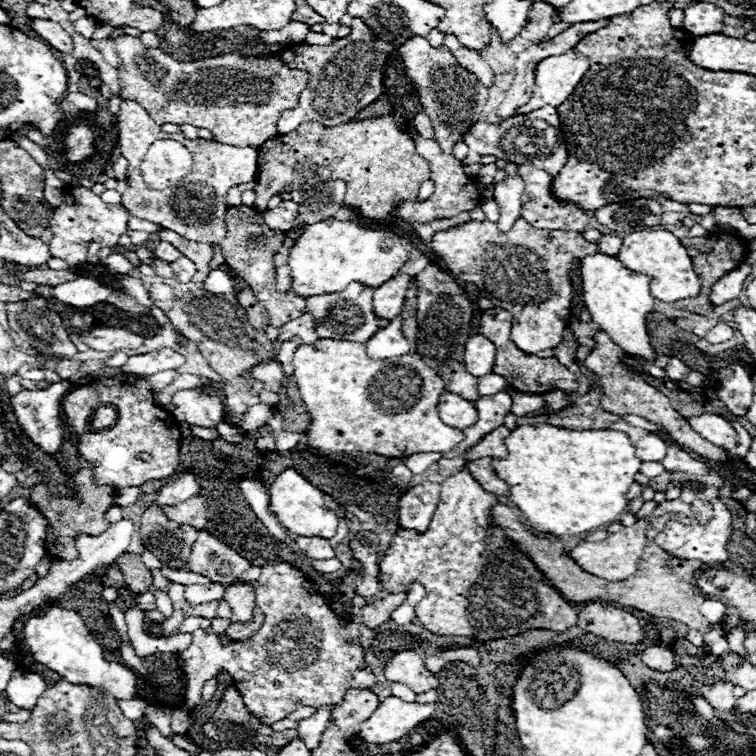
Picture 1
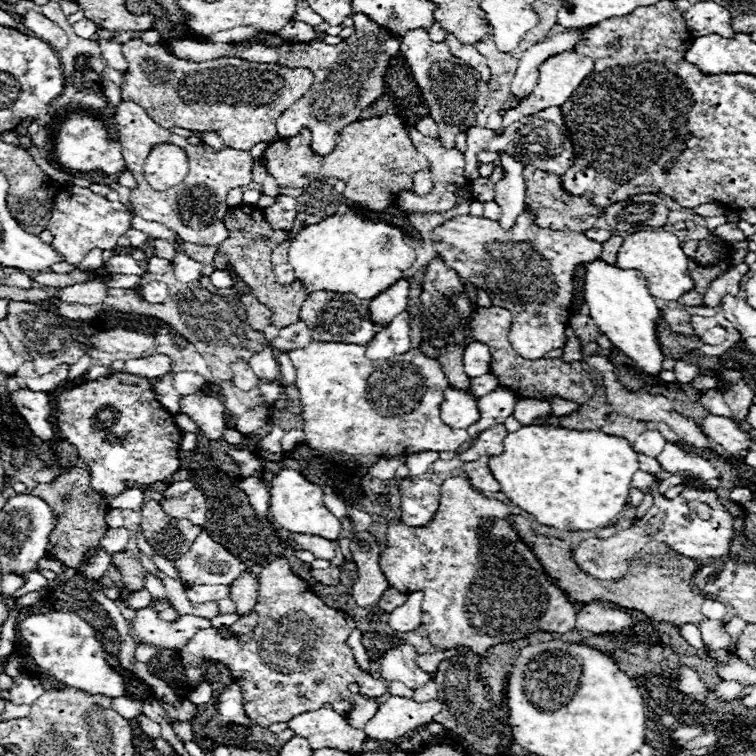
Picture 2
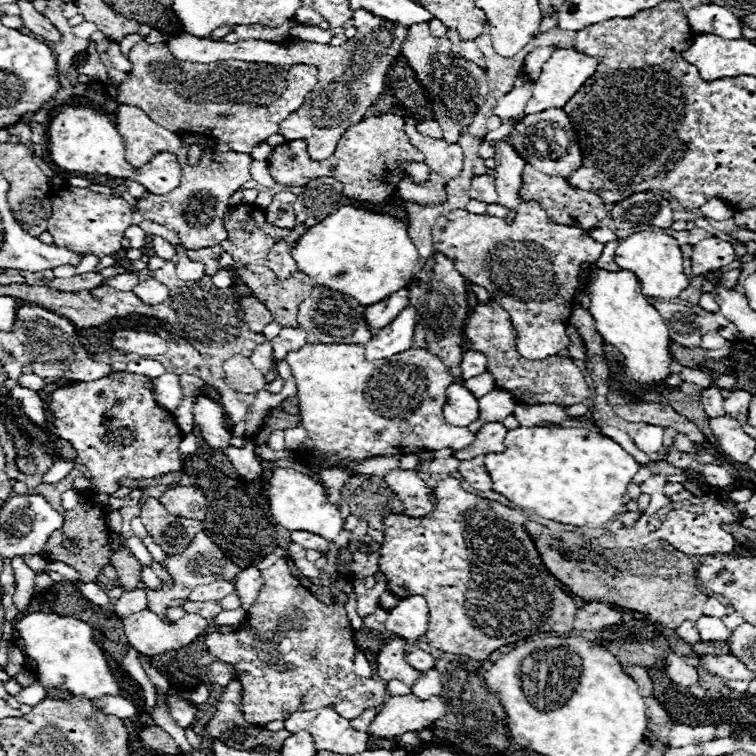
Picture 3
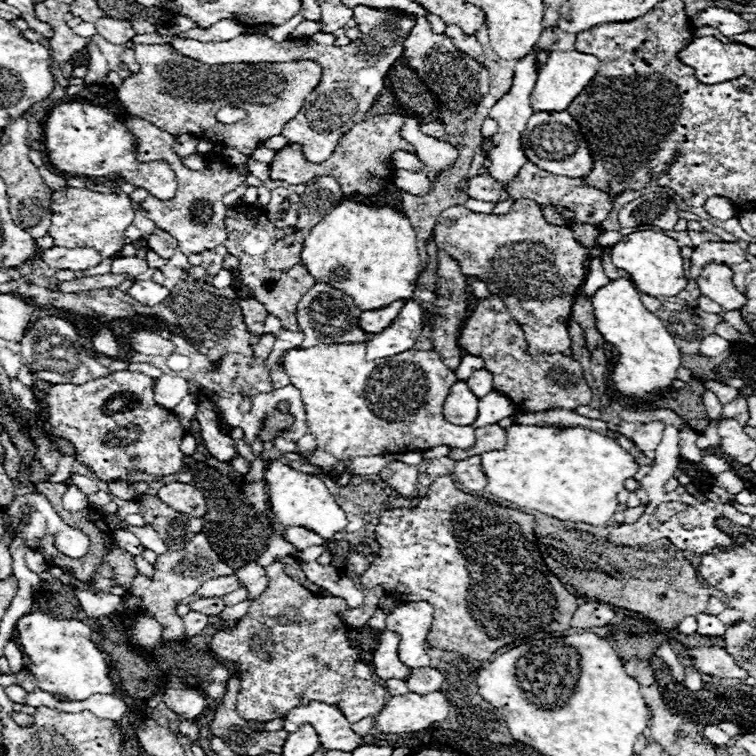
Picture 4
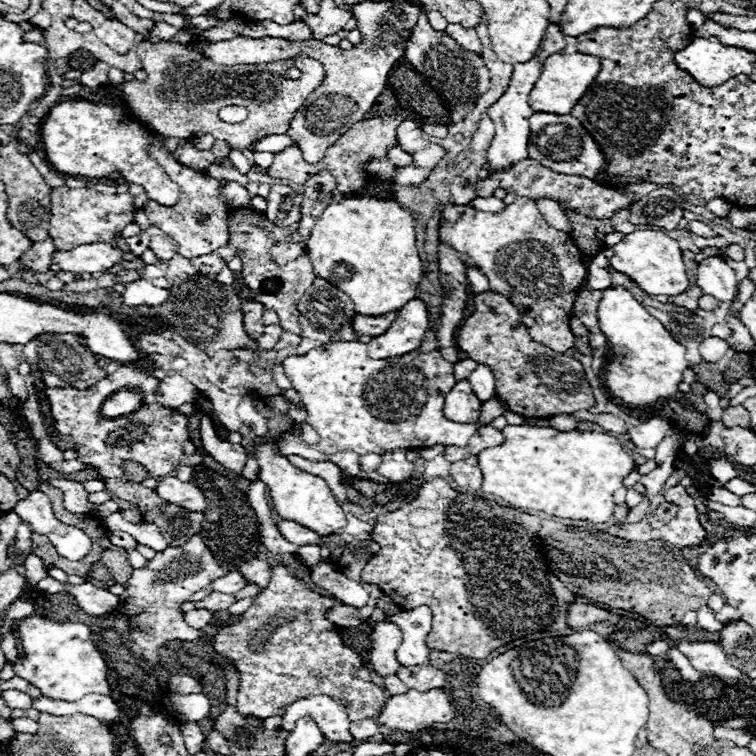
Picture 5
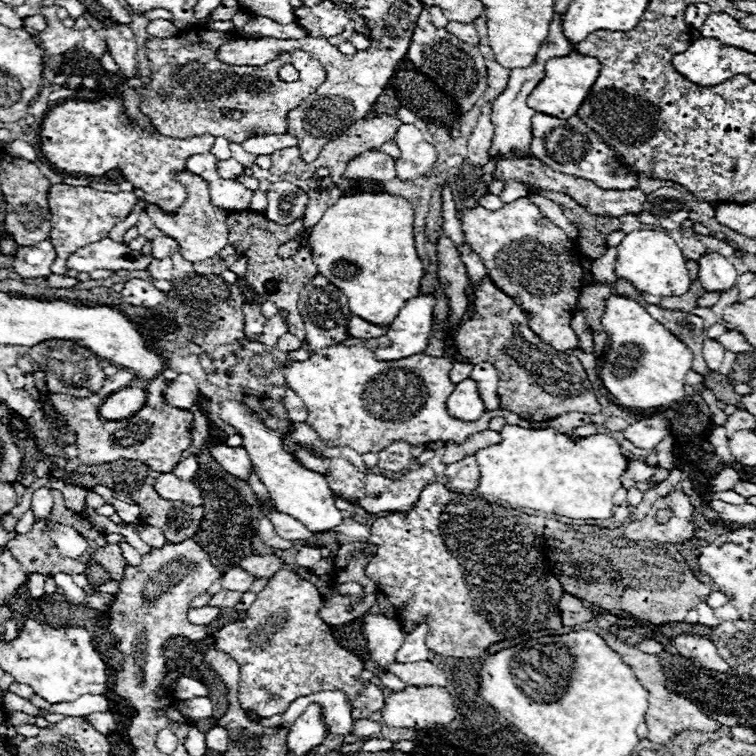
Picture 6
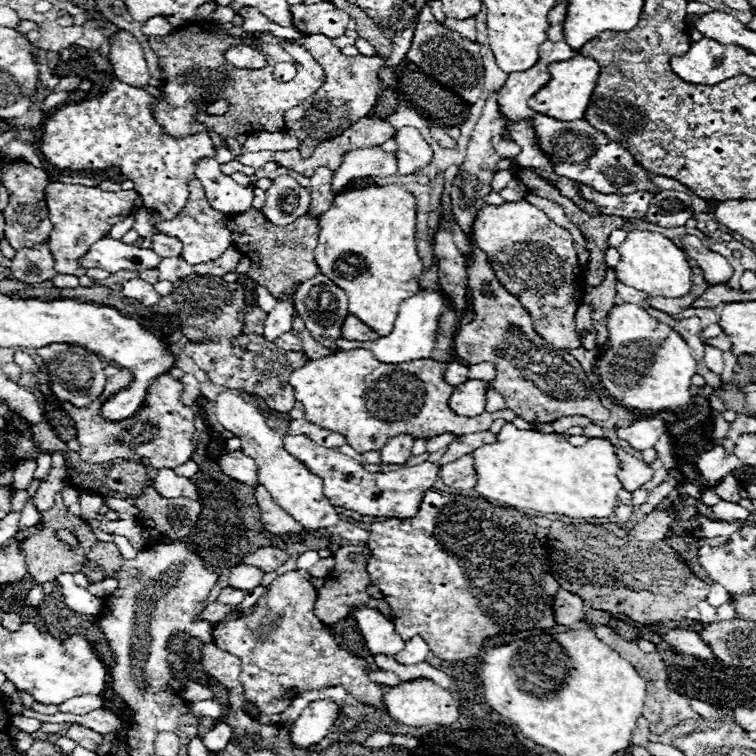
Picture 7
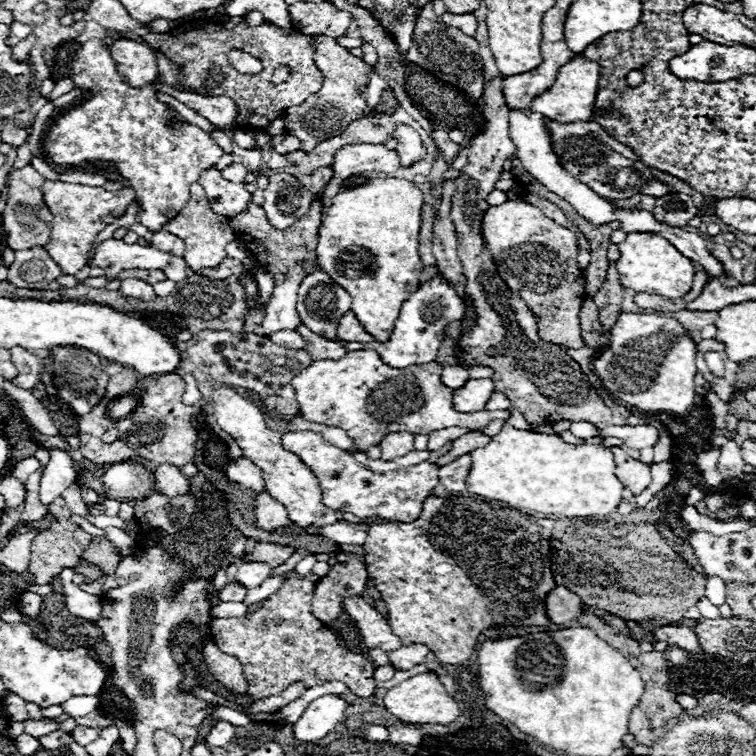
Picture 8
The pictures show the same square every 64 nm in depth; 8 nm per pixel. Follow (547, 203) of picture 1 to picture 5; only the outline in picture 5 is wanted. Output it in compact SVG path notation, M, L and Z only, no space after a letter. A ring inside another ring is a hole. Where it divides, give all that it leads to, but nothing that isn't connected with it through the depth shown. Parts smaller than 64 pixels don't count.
M530 158L524 160L524 162L518 162L510 172L496 172L496 174L490 174L488 178L484 178L484 180L476 180L476 194L480 198L492 196L496 188L502 188L508 194L526 196L526 198L532 198L532 200L548 198L548 200L556 200L556 202L566 202L578 214L582 214L586 218L596 218L596 220L610 218L610 216L614 216L616 210L628 208L632 204L632 196L626 196L618 190L600 186L594 180L588 180L588 178L582 178L582 176L556 174L556 172L544 168L540 162L530 160Z

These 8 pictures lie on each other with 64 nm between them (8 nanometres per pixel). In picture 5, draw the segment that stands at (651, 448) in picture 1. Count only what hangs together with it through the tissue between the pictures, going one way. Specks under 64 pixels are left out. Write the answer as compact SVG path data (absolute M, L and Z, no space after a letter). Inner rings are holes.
M652 418L652 420L642 422L636 428L632 428L628 432L628 436L634 442L634 446L638 446L638 448L656 448L662 442L662 438L666 436L668 428L670 428L670 424L666 420Z

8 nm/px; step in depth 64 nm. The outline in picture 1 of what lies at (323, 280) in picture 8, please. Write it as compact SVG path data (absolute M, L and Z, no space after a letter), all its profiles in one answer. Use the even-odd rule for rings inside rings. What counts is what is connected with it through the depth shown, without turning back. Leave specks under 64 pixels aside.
M350 284L342 292L318 294L318 296L306 298L306 310L312 312L312 316L320 326L328 328L328 330L318 330L318 338L366 342L368 338L372 338L372 334L378 330L378 324L380 324L380 318L376 316L372 302L374 302L374 288L362 286L362 284Z

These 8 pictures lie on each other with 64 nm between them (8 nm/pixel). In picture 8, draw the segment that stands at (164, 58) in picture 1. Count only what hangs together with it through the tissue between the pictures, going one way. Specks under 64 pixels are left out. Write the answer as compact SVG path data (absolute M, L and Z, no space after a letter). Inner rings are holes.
M192 20L176 26L166 34L146 34L144 42L162 52L170 62L174 62L182 74L180 84L184 88L194 88L196 94L206 96L230 96L238 106L236 116L236 130L254 130L254 128L268 128L272 120L280 118L282 112L290 106L302 104L310 94L316 94L322 86L322 72L314 64L314 50L312 50L312 36L292 32L292 28L276 28L274 24L262 24L256 28L246 26L246 22L238 24L234 30L226 30L220 22L212 20ZM232 50L246 50L252 56L258 56L264 62L262 72L258 74L240 74L236 68L230 66L226 54ZM278 64L288 64L292 68L292 78L284 84L272 82L272 72Z

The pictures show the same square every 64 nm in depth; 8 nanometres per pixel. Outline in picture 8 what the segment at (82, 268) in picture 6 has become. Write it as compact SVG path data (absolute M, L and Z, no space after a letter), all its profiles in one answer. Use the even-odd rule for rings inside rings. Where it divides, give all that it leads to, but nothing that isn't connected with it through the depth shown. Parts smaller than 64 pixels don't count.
M110 238L96 246L94 258L88 262L88 266L100 266L100 268L104 268L106 276L116 276L118 272L128 270L128 268L160 270L170 260L172 260L170 254L158 252L152 246L126 244L122 240Z

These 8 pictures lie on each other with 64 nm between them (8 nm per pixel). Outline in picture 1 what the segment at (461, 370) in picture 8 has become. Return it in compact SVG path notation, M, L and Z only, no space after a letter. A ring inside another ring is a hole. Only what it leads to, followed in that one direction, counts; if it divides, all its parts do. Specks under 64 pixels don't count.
M474 334L468 338L464 364L466 364L466 370L472 372L472 376L480 378L484 374L490 374L494 360L496 360L496 346L486 336Z

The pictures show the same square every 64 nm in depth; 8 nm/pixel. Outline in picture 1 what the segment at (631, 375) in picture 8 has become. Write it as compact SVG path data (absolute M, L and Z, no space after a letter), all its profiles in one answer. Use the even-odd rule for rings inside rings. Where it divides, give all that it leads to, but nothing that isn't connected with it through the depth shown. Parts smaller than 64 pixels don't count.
M602 252L580 260L580 274L582 300L592 316L592 322L596 322L600 330L608 332L608 336L628 354L636 354L648 362L654 362L656 354L650 346L650 338L646 332L646 314L654 312L654 298L650 294L652 278L624 268L618 256L608 256Z

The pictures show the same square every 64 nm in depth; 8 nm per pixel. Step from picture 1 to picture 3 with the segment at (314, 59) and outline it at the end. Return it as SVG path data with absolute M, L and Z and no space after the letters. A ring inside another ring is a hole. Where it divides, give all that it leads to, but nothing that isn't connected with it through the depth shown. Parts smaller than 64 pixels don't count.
M356 10L354 26L358 28L358 34L354 38L348 38L342 46L330 46L330 44L308 44L308 42L296 42L296 40L284 40L280 44L268 42L268 40L244 40L244 42L214 42L196 38L192 34L180 34L172 36L166 46L170 48L172 56L178 60L198 62L198 64L210 64L210 62L222 62L222 60L244 60L244 62L264 62L264 64L308 64L318 68L318 82L316 88L306 96L304 104L292 112L286 120L280 124L280 132L286 140L298 140L304 138L308 142L308 154L312 160L326 160L332 156L338 138L354 124L358 124L364 118L364 112L372 106L372 102L384 92L384 76L392 64L392 60L400 54L404 36L408 28L396 26L392 22L386 22L366 10Z

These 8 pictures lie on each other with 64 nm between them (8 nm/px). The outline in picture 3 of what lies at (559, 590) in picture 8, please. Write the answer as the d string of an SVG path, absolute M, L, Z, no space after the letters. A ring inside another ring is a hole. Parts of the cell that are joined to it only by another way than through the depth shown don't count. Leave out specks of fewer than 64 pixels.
M597 601L588 602L582 608L578 608L574 618L576 630L600 632L618 624L622 624L622 613L614 609L614 605Z

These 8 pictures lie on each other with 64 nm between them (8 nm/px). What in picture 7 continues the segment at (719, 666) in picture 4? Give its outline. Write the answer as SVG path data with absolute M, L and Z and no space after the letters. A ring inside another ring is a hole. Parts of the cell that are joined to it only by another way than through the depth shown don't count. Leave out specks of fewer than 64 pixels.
M670 630L668 634L662 634L662 638L676 648L676 652L686 654L686 656L694 656L700 660L716 660L716 656L712 654L712 648L696 634L696 632L688 632L688 630Z

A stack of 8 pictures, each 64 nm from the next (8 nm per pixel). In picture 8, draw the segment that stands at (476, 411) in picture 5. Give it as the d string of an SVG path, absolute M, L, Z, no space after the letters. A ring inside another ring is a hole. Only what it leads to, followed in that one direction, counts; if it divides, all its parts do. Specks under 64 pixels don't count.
M478 378L478 380L468 380L468 384L460 386L460 390L454 390L452 404L458 412L472 414L484 410L484 404L494 392L494 382L490 378Z

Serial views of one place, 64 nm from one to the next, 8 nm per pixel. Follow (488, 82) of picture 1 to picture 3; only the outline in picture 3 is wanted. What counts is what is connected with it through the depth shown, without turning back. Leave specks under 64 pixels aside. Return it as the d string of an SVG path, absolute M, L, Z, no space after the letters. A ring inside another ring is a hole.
M448 30L448 32L446 32L446 36L448 36L450 44L452 44L452 52L456 52L456 54L464 56L466 60L472 60L474 64L478 64L480 68L484 68L484 70L486 70L484 56L482 56L482 52L478 50L476 42L464 42L464 40L460 40L460 38L458 38L458 34L456 34L454 30Z

